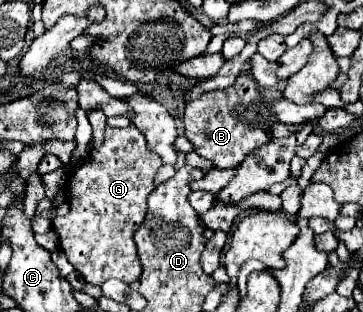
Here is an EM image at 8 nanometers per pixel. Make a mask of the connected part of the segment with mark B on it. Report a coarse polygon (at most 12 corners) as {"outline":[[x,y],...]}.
{"outline":[[252,74],[186,106],[186,138],[214,168],[236,168],[268,142]]}

